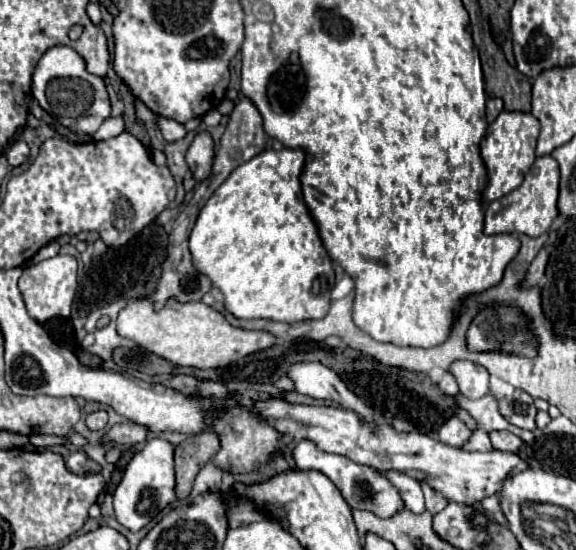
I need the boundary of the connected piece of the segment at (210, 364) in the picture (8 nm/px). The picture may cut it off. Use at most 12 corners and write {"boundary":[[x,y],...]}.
{"boundary":[[130,300],[118,334],[214,370],[276,344],[204,302]]}

